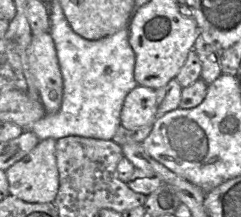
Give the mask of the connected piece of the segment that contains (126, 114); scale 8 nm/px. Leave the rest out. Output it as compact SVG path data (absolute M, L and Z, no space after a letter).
M137 85L125 97L120 113L120 125L134 130L152 125L156 118L156 90Z

